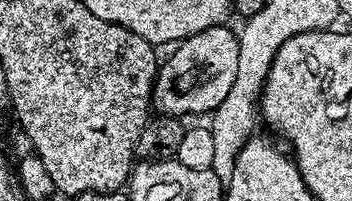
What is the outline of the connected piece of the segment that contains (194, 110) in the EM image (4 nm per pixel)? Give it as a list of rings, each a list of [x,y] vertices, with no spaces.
[[[229,26],[208,28],[187,37],[172,49],[169,57],[160,61],[157,81],[153,84],[152,107],[162,116],[201,116],[212,113],[227,98],[239,67],[237,32]]]

